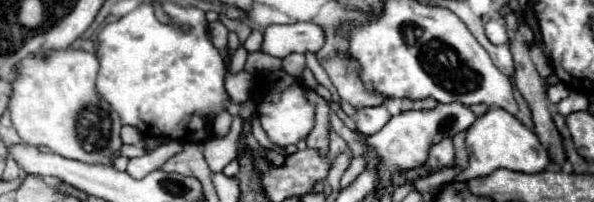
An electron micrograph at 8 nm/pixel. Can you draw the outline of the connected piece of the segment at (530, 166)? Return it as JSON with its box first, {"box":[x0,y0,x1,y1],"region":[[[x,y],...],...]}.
{"box":[457,108,551,180],"region":[[[489,108],[485,116],[479,116],[467,130],[467,152],[469,152],[469,168],[457,174],[459,180],[471,180],[489,176],[499,168],[507,168],[513,172],[525,172],[525,174],[537,174],[543,172],[551,160],[549,152],[541,148],[541,142],[537,140],[537,134],[523,126],[513,114],[509,114],[503,108]]]}

